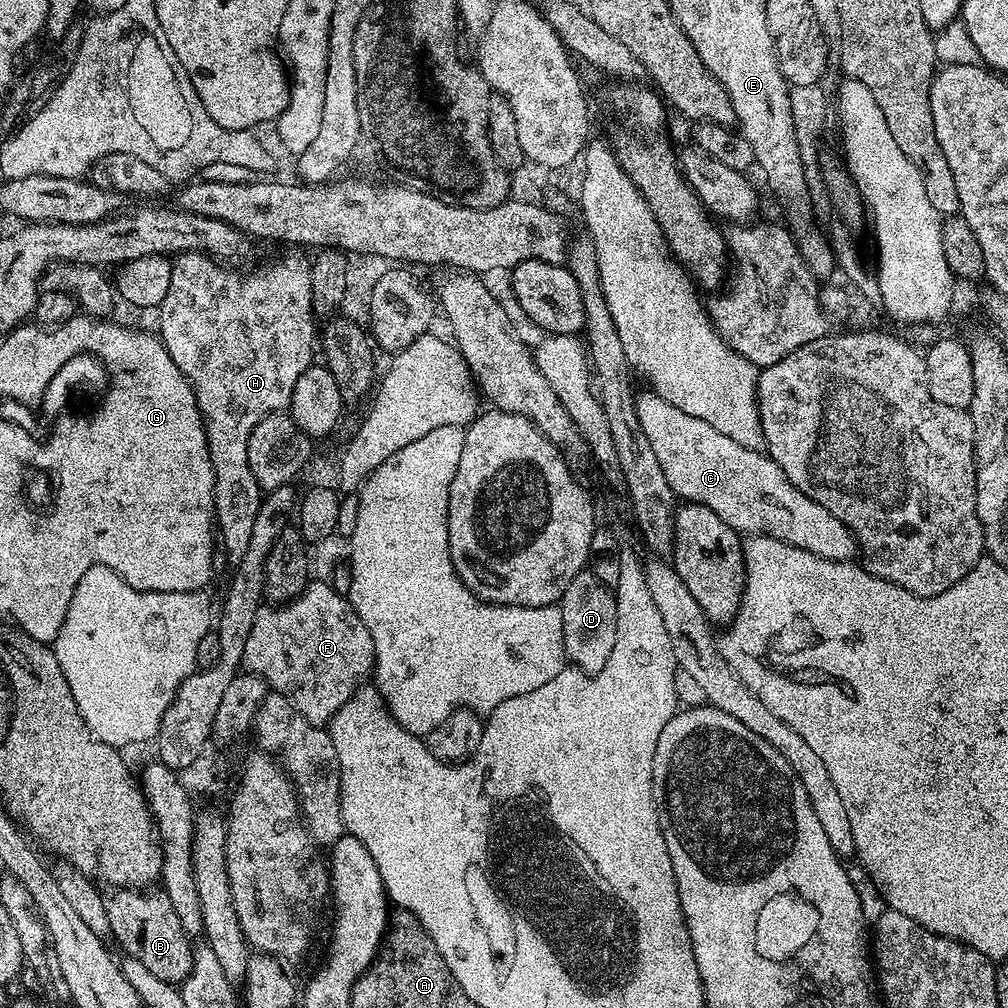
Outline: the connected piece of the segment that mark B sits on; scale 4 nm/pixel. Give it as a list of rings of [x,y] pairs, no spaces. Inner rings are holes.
[[[117,887],[109,892],[112,893],[107,893],[104,901],[106,918],[110,918],[111,935],[124,940],[123,951],[142,962],[142,966],[146,966],[146,970],[151,970],[157,978],[162,978],[162,982],[177,986],[183,984],[192,969],[194,944],[170,898],[166,898],[162,890],[144,890],[138,894],[137,889]],[[128,900],[132,900],[129,908]]]

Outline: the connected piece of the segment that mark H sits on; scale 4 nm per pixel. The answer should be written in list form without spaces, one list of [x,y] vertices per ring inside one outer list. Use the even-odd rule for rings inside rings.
[[[181,252],[172,260],[170,288],[165,300],[158,307],[160,341],[166,346],[170,358],[174,358],[174,366],[178,366],[178,370],[182,370],[182,374],[191,382],[200,413],[204,416],[204,428],[208,431],[208,449],[216,479],[215,523],[218,525],[219,539],[220,536],[224,539],[224,548],[232,555],[232,558],[239,558],[242,554],[246,554],[246,546],[250,546],[250,533],[254,531],[254,518],[258,514],[258,506],[262,499],[262,491],[254,478],[253,471],[250,470],[250,461],[247,457],[247,442],[250,440],[251,431],[258,422],[262,421],[262,418],[266,418],[270,413],[283,412],[287,409],[289,402],[292,401],[294,386],[298,383],[298,378],[306,369],[313,367],[312,343],[315,340],[317,343],[318,340],[318,324],[316,328],[317,321],[312,311],[311,267],[307,259],[304,261],[300,256],[284,256],[277,264],[268,264],[265,268],[250,273],[249,276],[239,276],[236,272],[239,271],[213,260],[210,256],[205,256],[203,252]]]

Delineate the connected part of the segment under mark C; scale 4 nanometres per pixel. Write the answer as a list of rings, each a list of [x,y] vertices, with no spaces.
[[[640,392],[635,401],[638,422],[676,498],[714,510],[736,532],[773,536],[790,546],[810,550],[820,559],[852,560],[857,555],[858,545],[851,530],[838,522],[826,506],[818,506],[814,498],[806,498],[782,474],[782,466],[771,460],[767,451],[747,448],[734,442],[734,438],[726,438],[710,422],[702,422],[702,418],[678,410],[678,406],[670,406],[657,392]]]

